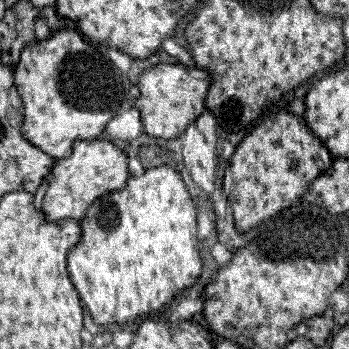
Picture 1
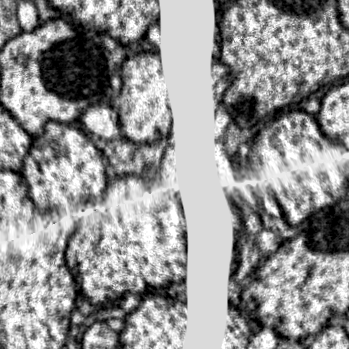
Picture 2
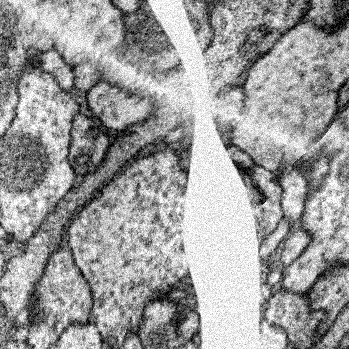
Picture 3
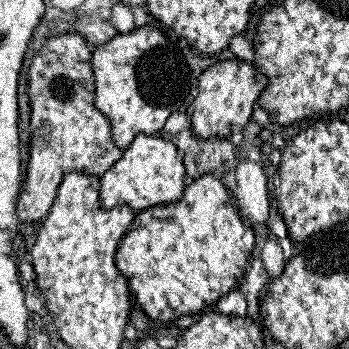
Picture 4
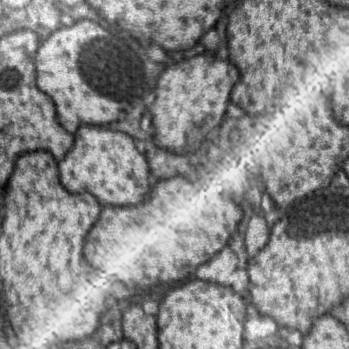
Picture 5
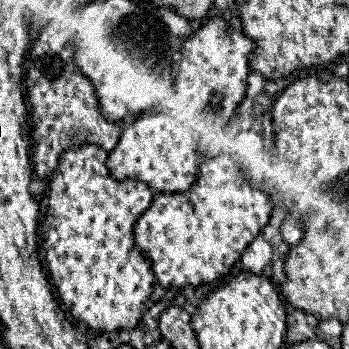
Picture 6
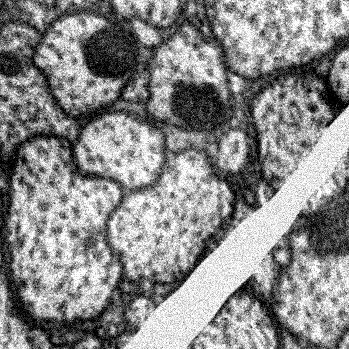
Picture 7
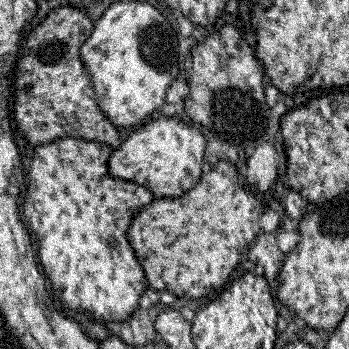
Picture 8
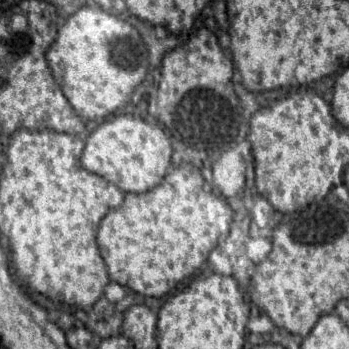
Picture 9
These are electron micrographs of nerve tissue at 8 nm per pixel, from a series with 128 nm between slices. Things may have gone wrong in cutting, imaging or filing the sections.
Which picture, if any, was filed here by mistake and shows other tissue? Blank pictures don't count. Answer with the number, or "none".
3

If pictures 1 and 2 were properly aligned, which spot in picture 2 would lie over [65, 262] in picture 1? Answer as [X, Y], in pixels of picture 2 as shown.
[62, 254]

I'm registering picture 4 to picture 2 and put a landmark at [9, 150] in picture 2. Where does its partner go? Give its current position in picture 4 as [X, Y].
[92, 164]

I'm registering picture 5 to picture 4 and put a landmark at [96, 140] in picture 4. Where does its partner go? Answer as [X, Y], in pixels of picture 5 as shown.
[41, 125]

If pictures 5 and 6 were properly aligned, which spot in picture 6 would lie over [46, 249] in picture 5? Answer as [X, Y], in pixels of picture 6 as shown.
[96, 242]

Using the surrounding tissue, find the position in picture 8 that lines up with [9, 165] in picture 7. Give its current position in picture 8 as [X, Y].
[35, 160]

